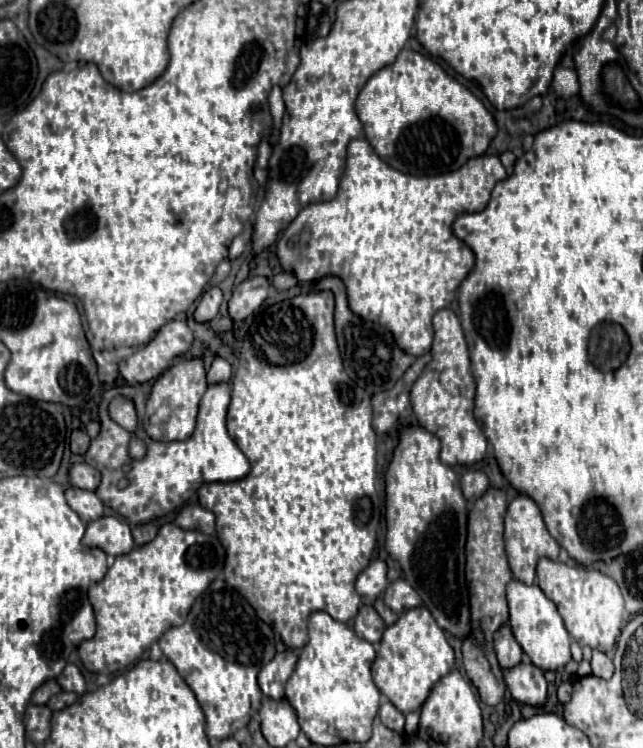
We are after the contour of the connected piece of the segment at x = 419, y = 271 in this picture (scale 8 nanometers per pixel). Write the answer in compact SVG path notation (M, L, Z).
M355 138L347 148L347 166L339 182L337 196L327 202L307 204L297 214L297 218L285 228L283 236L277 242L279 262L283 270L293 270L297 274L301 288L309 288L321 276L339 276L347 286L349 306L353 312L357 312L357 316L389 328L397 344L401 344L401 350L413 356L427 354L433 342L433 314L453 302L459 284L475 266L473 250L453 234L451 224L463 212L483 210L497 180L505 178L507 172L499 156L489 154L477 156L459 170L441 176L403 174L385 164L365 138Z

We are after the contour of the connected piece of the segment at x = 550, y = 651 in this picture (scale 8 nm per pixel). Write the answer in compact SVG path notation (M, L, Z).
M511 580L507 584L507 604L509 604L509 626L523 648L523 652L529 656L529 660L541 668L541 670L557 670L565 666L571 660L569 644L571 636L565 630L565 624L557 612L557 606L543 594L543 590L537 584L523 584L519 580Z

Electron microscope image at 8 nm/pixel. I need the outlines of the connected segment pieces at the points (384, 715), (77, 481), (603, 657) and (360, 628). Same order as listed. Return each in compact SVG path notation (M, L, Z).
M383 702L381 710L379 710L379 718L387 728L393 728L395 732L403 732L405 726L405 716L391 704L391 702Z
M85 462L73 464L69 470L69 476L71 476L71 484L83 490L95 490L101 482L101 472Z
M593 650L591 668L593 668L593 674L595 674L595 676L609 680L611 674L613 674L613 660L611 660L607 654L603 654L603 652L599 652L599 650Z
M361 606L359 614L355 618L355 632L357 636L361 636L363 640L377 644L383 636L385 630L385 622L379 618L379 614L375 612L373 606Z

